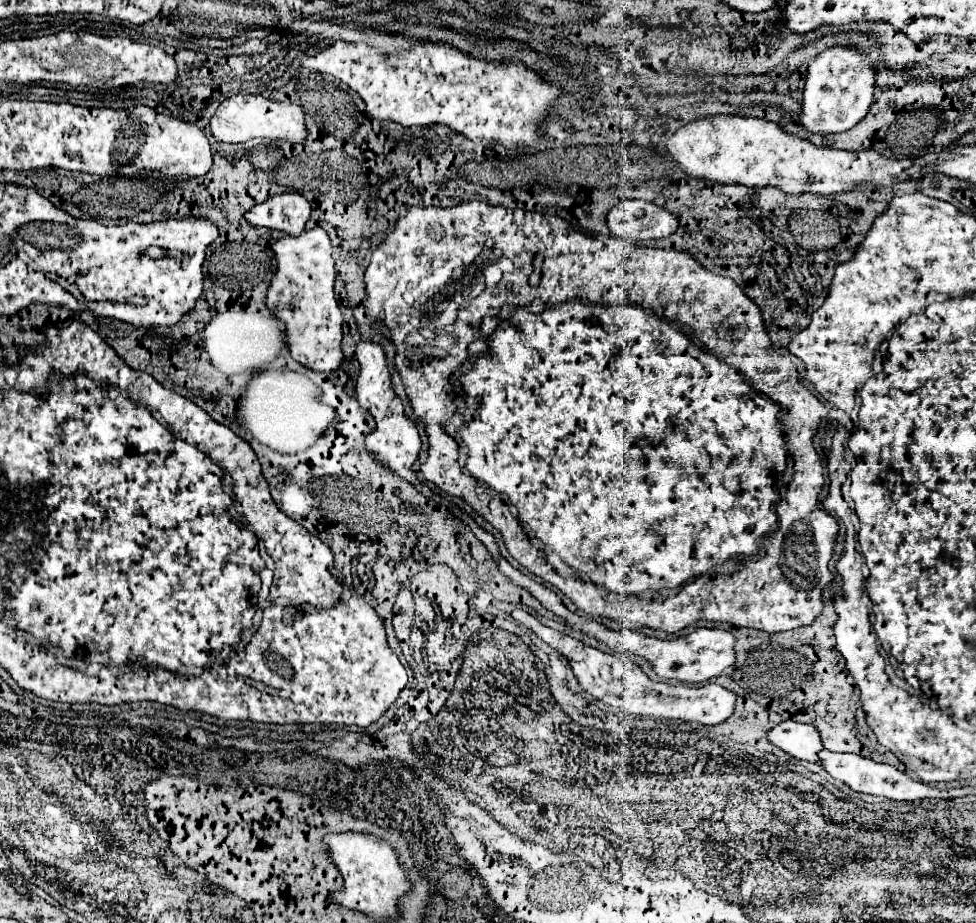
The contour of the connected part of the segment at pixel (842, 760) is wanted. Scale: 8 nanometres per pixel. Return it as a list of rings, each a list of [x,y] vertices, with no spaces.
[[[822,749],[820,751],[820,761],[822,761],[826,771],[834,779],[846,783],[854,791],[862,791],[862,793],[870,793],[870,795],[880,795],[880,797],[888,797],[888,799],[896,801],[936,798],[951,799],[959,796],[960,789],[940,792],[940,789],[930,787],[930,785],[922,785],[922,783],[912,781],[910,777],[906,777],[896,767],[890,767],[890,765],[884,765],[884,763],[876,763],[872,759],[866,759],[866,757],[860,757],[860,755],[854,755],[854,753],[832,753],[828,749]]]

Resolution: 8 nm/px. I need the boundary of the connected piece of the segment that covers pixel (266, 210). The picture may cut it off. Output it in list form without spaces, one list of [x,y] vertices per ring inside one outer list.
[[[300,193],[272,195],[264,203],[258,203],[252,211],[244,213],[244,219],[252,227],[278,229],[288,235],[300,235],[310,217],[310,203]]]

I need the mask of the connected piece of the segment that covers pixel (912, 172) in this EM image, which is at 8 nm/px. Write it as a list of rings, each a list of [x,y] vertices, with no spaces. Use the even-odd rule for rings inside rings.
[[[708,115],[682,125],[668,139],[668,153],[694,179],[708,179],[714,183],[742,183],[742,185],[772,185],[790,195],[816,193],[834,195],[852,189],[856,183],[894,185],[902,179],[927,174],[927,154],[921,158],[920,171],[910,159],[892,159],[880,155],[876,149],[842,151],[834,147],[818,147],[808,139],[786,133],[778,123],[758,117],[742,115]]]

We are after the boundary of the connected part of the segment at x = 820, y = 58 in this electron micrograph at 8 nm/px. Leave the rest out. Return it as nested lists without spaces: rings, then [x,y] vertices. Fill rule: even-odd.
[[[834,45],[816,55],[808,67],[806,89],[802,101],[802,125],[810,133],[830,135],[852,129],[860,119],[866,117],[868,107],[874,99],[876,65],[868,59],[868,51],[856,45]]]

